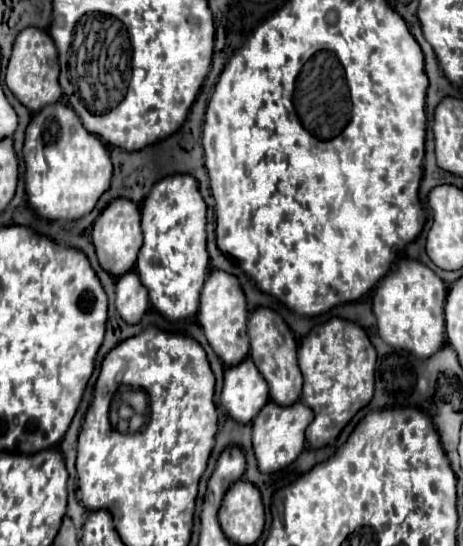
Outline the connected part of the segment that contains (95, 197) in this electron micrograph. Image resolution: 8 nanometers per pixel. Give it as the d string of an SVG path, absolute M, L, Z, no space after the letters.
M65 103L47 105L33 115L27 127L23 157L29 205L47 221L77 221L85 217L111 185L113 165L107 145L81 125L81 119Z

